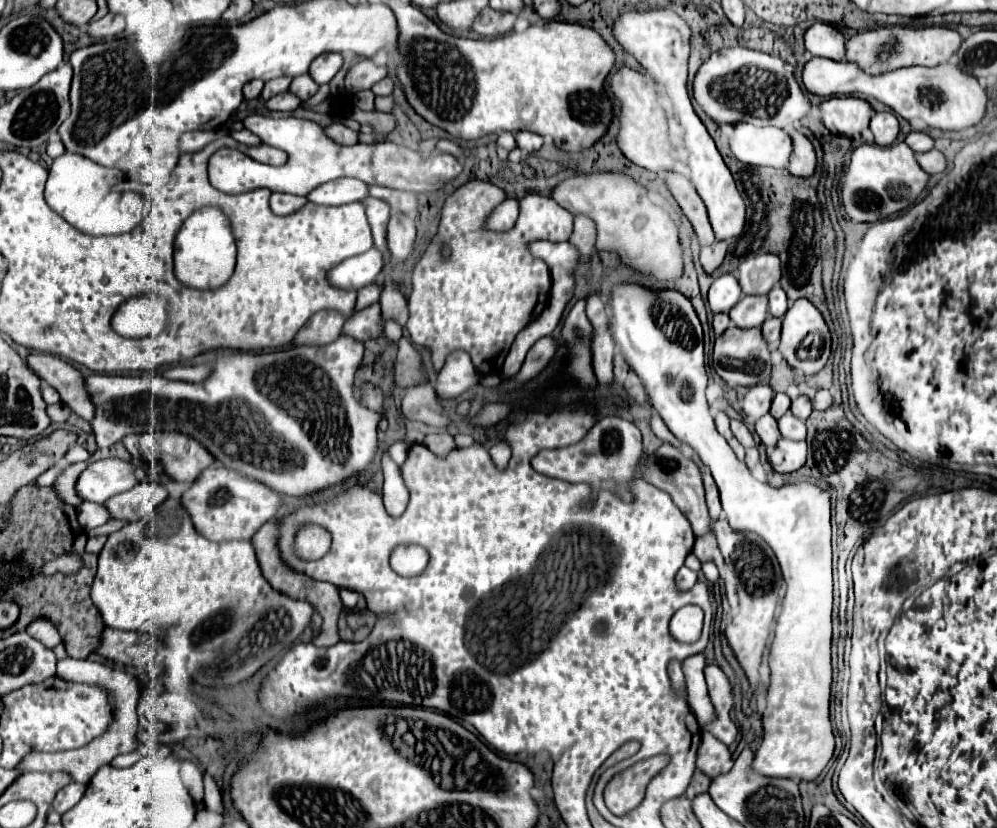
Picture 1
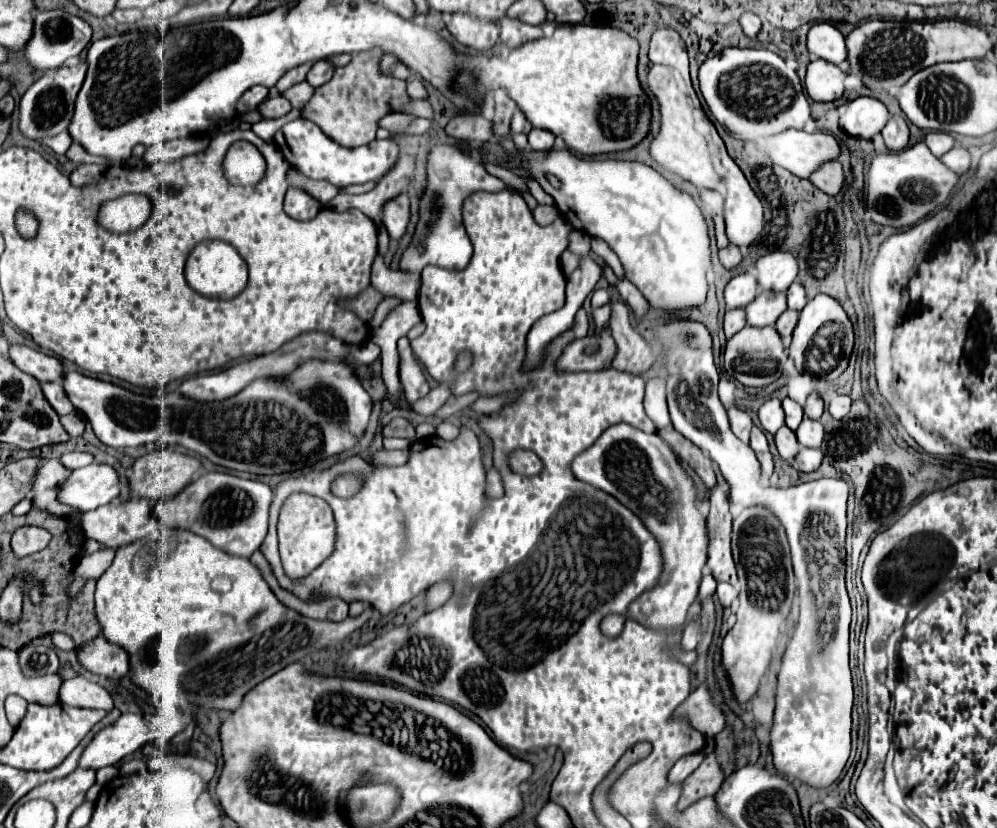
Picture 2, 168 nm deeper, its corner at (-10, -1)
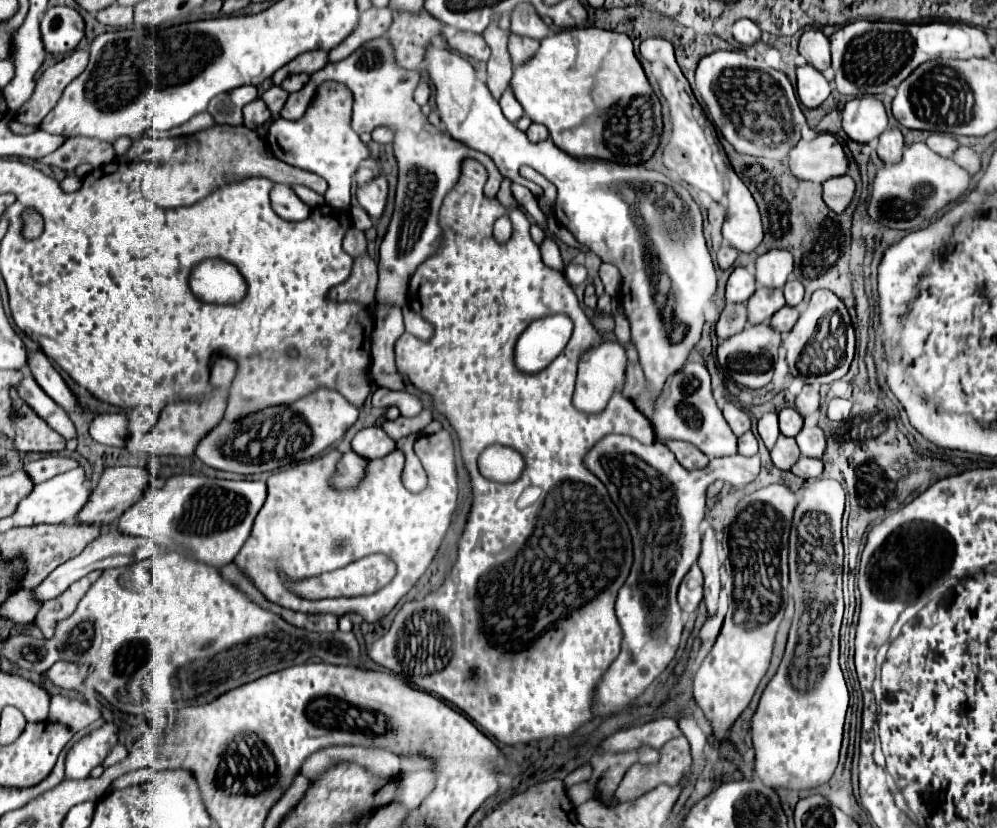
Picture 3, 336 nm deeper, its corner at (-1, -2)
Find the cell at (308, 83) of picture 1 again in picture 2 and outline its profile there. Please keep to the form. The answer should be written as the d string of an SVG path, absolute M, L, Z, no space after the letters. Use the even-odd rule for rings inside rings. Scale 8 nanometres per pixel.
M299 82L299 84L291 86L287 92L283 92L281 96L285 96L285 98L291 102L291 106L293 106L293 108L301 110L301 108L311 100L313 92L315 92L315 88L313 88L313 86L309 86L307 82Z

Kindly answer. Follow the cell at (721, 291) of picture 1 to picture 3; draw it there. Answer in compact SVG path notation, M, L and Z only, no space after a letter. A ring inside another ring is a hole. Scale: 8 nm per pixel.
M736 267L726 283L726 303L744 303L750 299L754 291L756 291L754 275L744 267Z

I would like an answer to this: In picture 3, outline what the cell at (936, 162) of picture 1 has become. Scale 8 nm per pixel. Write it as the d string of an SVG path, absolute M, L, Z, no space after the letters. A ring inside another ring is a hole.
M958 147L952 155L952 161L958 163L962 169L966 169L970 175L978 173L980 169L980 155L974 153L970 147Z

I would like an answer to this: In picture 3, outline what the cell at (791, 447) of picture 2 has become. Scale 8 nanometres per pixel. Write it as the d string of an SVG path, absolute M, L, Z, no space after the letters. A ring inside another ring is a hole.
M780 435L778 441L776 441L776 445L774 445L774 449L770 451L770 455L772 455L772 461L774 461L774 465L778 469L788 471L798 461L800 449L798 449L798 445L796 445L796 441L792 437Z

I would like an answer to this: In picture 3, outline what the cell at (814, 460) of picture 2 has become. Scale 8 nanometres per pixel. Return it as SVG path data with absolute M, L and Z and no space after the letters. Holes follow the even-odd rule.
M800 457L796 465L790 469L798 477L818 477L822 473L822 461L820 459L810 459L810 457Z

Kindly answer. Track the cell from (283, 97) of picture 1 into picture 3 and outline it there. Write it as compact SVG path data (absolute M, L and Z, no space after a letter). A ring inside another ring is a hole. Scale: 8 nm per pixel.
M256 99L254 103L246 105L246 109L244 109L244 125L248 129L258 129L270 117L272 117L272 113L270 113L270 109L266 107L266 103L262 99Z

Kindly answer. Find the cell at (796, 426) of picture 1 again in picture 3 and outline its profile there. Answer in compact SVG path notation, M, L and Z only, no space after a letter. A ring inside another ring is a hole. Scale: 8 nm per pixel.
M804 425L800 429L800 433L796 435L796 443L802 451L802 455L806 457L822 457L824 449L826 449L826 439L820 427L808 427Z

